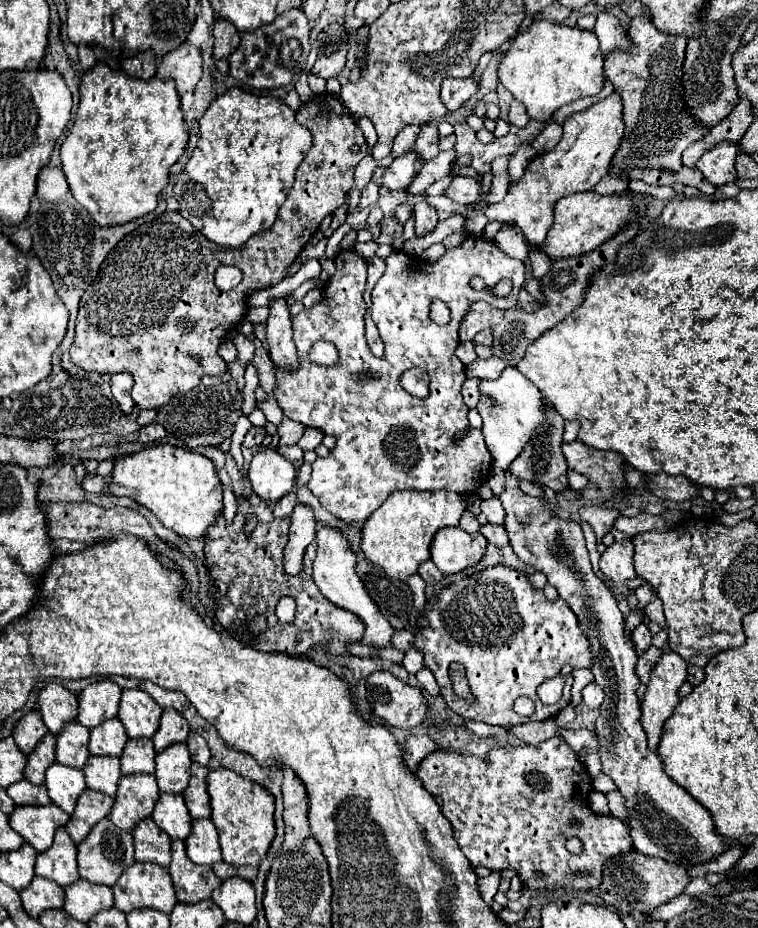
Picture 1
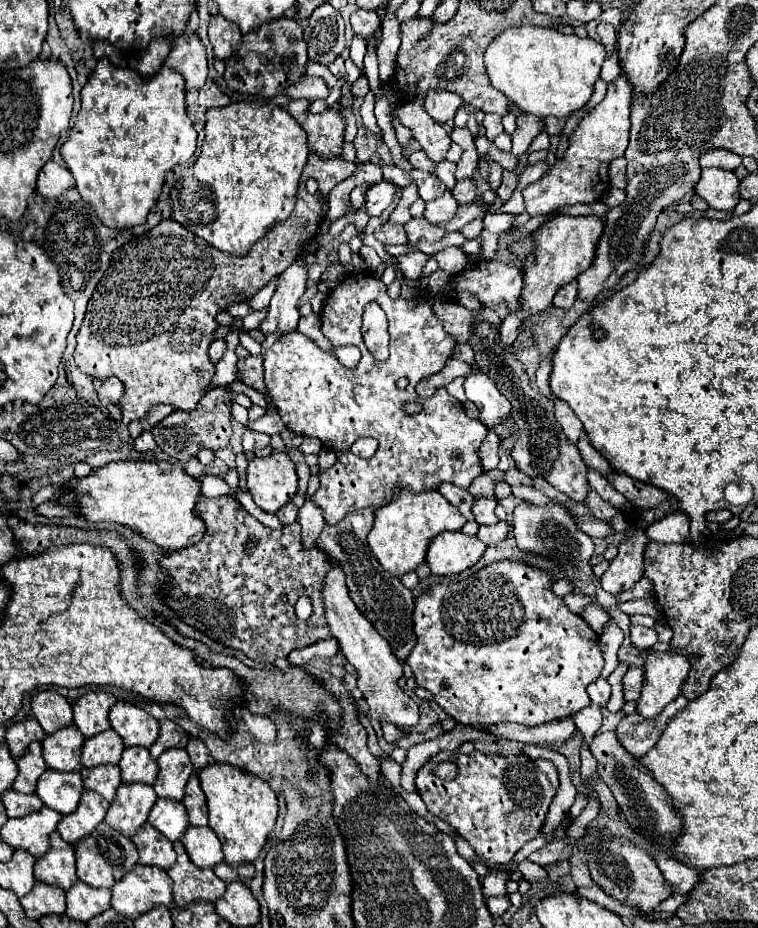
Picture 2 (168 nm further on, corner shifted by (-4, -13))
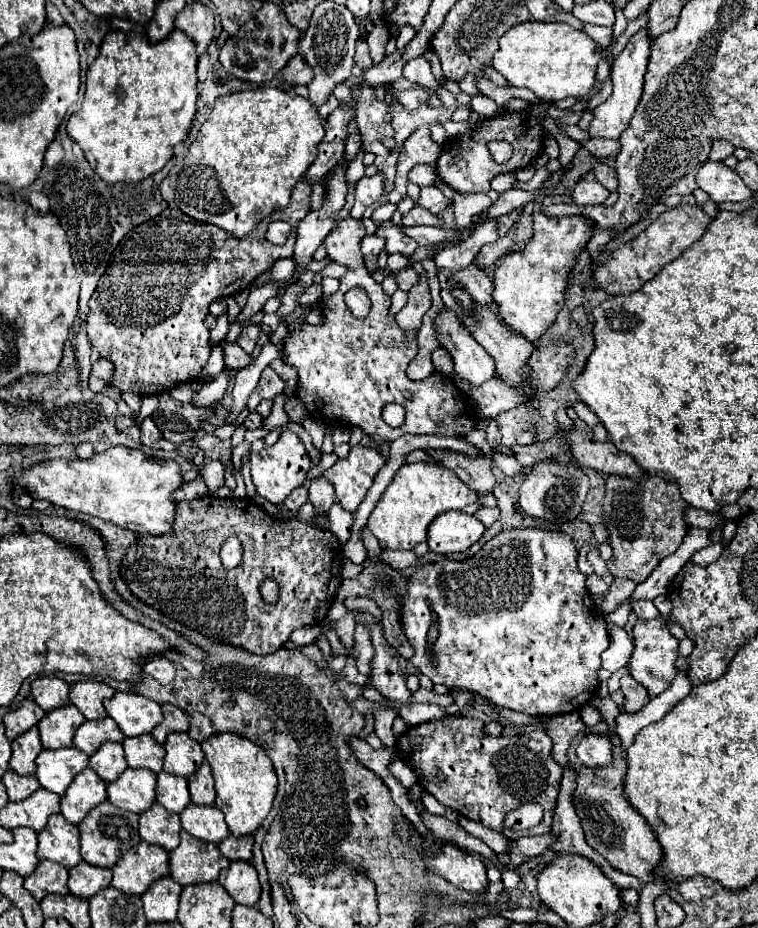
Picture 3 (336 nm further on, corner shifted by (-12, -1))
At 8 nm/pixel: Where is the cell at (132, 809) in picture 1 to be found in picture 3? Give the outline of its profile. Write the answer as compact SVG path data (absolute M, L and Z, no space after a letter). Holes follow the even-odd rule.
M127 767L117 781L107 785L107 795L115 807L139 815L155 803L155 785L157 773Z

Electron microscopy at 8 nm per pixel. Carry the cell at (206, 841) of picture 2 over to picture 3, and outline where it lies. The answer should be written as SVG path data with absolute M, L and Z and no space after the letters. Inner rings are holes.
M189 805L181 813L181 825L193 837L219 845L225 837L229 837L227 823L223 813L215 805Z

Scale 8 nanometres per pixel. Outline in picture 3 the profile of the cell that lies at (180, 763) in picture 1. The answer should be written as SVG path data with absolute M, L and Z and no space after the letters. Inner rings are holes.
M169 733L165 741L165 765L163 771L179 777L189 777L199 769L203 761L203 749L187 733Z

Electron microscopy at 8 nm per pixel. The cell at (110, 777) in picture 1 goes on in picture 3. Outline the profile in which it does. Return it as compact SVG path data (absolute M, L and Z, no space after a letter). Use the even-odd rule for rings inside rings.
M103 743L95 755L89 757L89 767L103 777L103 781L111 783L115 781L125 769L125 753L121 749L121 743Z

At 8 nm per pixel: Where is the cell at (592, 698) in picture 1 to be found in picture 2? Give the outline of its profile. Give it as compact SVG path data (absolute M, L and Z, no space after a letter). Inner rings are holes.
M599 677L597 681L589 683L589 689L587 689L589 697L591 697L591 703L597 703L597 705L605 705L609 701L609 693L611 693L611 685L607 679Z

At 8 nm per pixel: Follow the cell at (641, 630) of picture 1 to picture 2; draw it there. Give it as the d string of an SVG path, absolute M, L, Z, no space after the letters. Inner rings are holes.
M631 625L631 629L629 629L631 633L629 633L629 637L631 637L631 641L633 641L633 645L637 647L637 649L649 649L649 647L653 647L655 643L657 643L657 633L655 633L655 629L649 629L649 627L643 627L643 625Z

